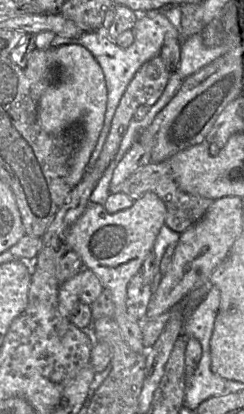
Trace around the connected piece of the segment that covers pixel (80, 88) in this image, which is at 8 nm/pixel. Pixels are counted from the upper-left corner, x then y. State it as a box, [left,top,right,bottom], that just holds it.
[38,44,107,187]

